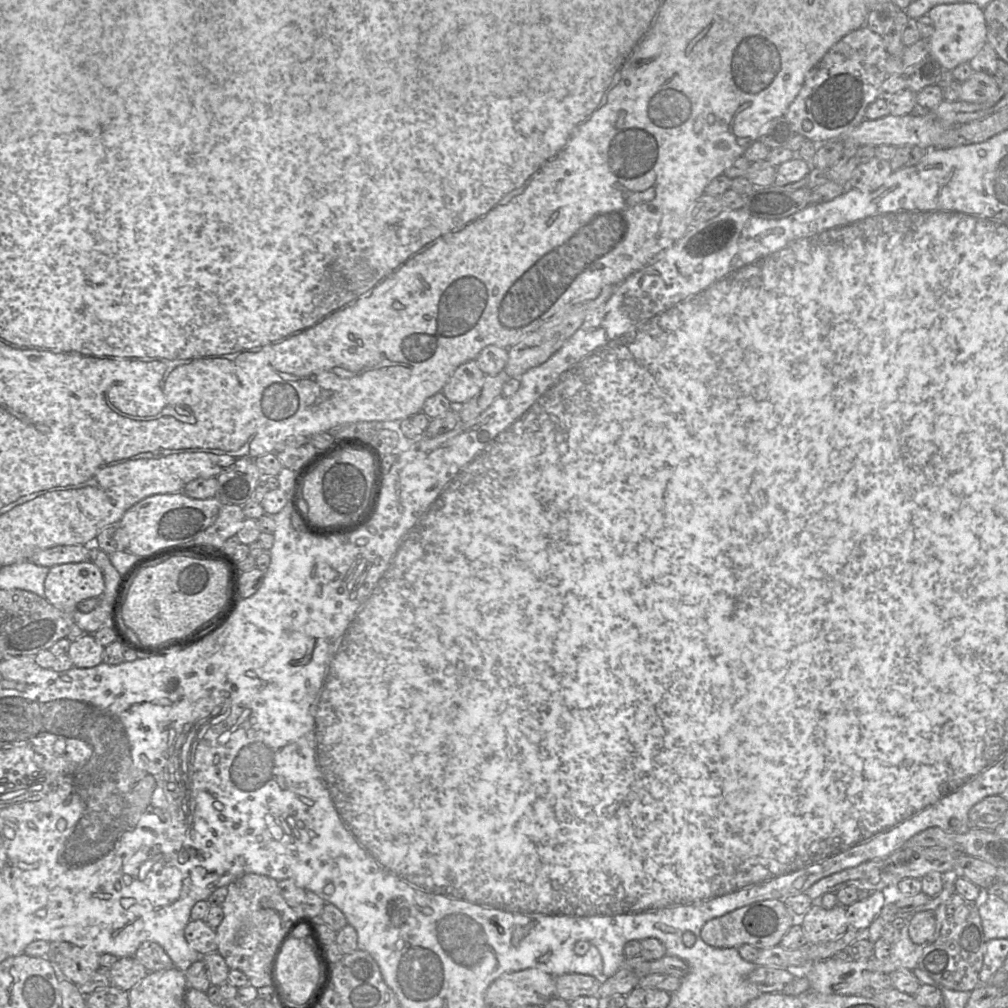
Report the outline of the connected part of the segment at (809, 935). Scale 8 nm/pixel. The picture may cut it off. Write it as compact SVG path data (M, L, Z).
M814 902L809 910L798 918L807 943L821 944L844 935L850 927L846 908L837 905L832 909L825 909L819 902Z

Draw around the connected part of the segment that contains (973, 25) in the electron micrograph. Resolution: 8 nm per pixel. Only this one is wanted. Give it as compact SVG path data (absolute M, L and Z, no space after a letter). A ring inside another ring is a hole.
M974 1L940 4L929 10L927 15L934 23L934 33L928 40L930 56L941 64L943 69L952 71L958 65L973 59L987 43L987 26L984 9Z

